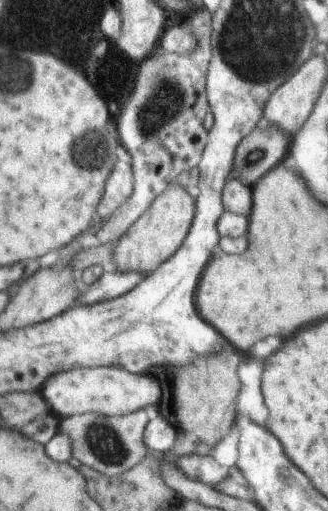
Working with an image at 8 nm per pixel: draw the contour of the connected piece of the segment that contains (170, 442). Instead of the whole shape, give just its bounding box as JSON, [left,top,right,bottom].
[145,408,178,451]

